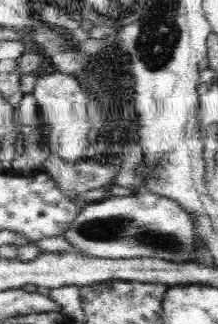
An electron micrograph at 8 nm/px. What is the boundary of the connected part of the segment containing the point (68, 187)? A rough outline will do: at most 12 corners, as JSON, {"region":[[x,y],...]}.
{"region":[[49,153],[43,171],[73,199],[106,188],[122,161],[110,167],[67,163]]}

